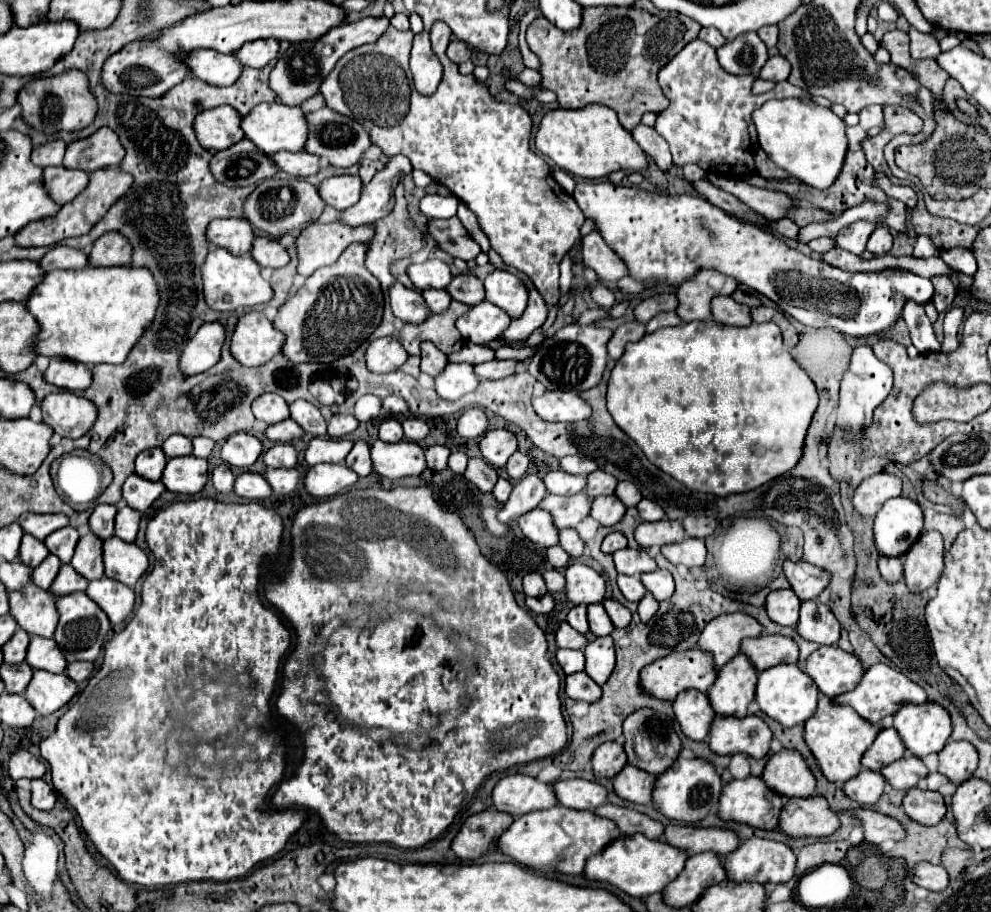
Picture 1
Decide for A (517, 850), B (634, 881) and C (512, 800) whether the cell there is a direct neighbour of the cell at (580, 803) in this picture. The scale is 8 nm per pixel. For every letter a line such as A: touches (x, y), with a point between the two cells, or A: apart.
A: touches (574, 808)
B: apart
C: touches (554, 794)

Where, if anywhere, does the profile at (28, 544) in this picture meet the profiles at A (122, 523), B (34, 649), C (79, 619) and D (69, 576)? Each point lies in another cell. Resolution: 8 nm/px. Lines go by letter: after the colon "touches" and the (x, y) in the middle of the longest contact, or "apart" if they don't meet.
A: apart
B: apart
C: apart
D: apart

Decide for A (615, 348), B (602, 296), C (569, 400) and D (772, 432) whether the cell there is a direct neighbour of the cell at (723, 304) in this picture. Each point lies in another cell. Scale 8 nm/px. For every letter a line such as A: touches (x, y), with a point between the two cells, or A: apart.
A: apart
B: apart
C: apart
D: touches (730, 325)

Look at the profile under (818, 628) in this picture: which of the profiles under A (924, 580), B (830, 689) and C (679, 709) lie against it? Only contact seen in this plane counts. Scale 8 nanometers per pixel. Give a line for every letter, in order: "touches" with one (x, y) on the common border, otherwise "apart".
A: apart
B: touches (827, 645)
C: apart

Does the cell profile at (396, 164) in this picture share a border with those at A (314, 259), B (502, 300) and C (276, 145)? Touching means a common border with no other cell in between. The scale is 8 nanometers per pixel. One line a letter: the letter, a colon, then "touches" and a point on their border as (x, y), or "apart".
A: touches (354, 226)
B: apart
C: apart

